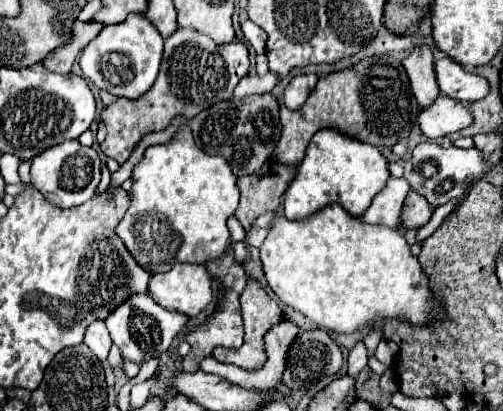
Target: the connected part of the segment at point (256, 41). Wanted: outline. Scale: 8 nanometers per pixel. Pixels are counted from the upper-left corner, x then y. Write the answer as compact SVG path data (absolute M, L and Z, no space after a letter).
M246 20L246 22L242 22L242 34L244 34L244 38L246 38L246 42L256 50L256 54L264 54L264 50L266 50L266 32L258 26L258 24L254 24L252 20Z

